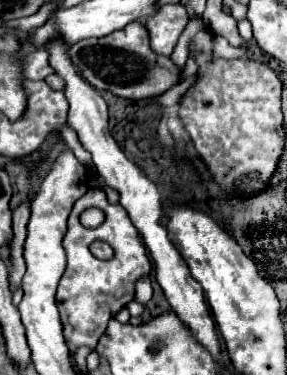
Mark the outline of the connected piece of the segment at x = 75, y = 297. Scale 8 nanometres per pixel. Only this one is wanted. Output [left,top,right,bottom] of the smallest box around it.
[56,190,152,356]

